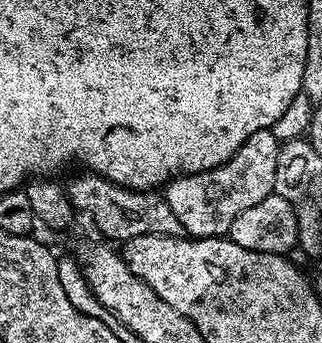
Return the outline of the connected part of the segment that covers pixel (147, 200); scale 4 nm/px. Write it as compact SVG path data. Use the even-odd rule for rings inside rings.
M83 172L67 184L68 198L79 212L88 213L96 223L99 231L107 240L123 243L141 235L166 235L167 237L182 237L186 235L182 223L170 210L163 194L155 190L136 190L114 184L95 173Z

